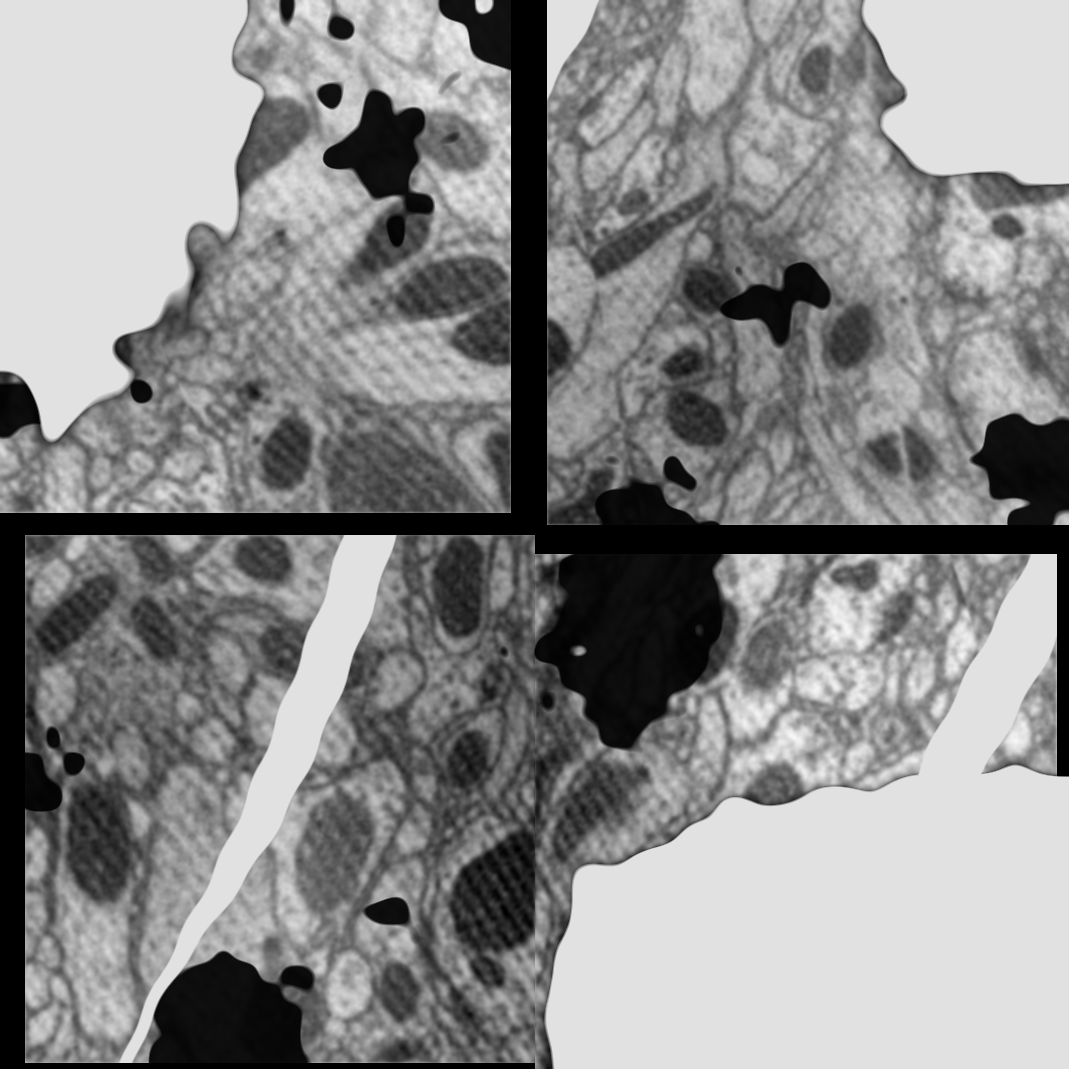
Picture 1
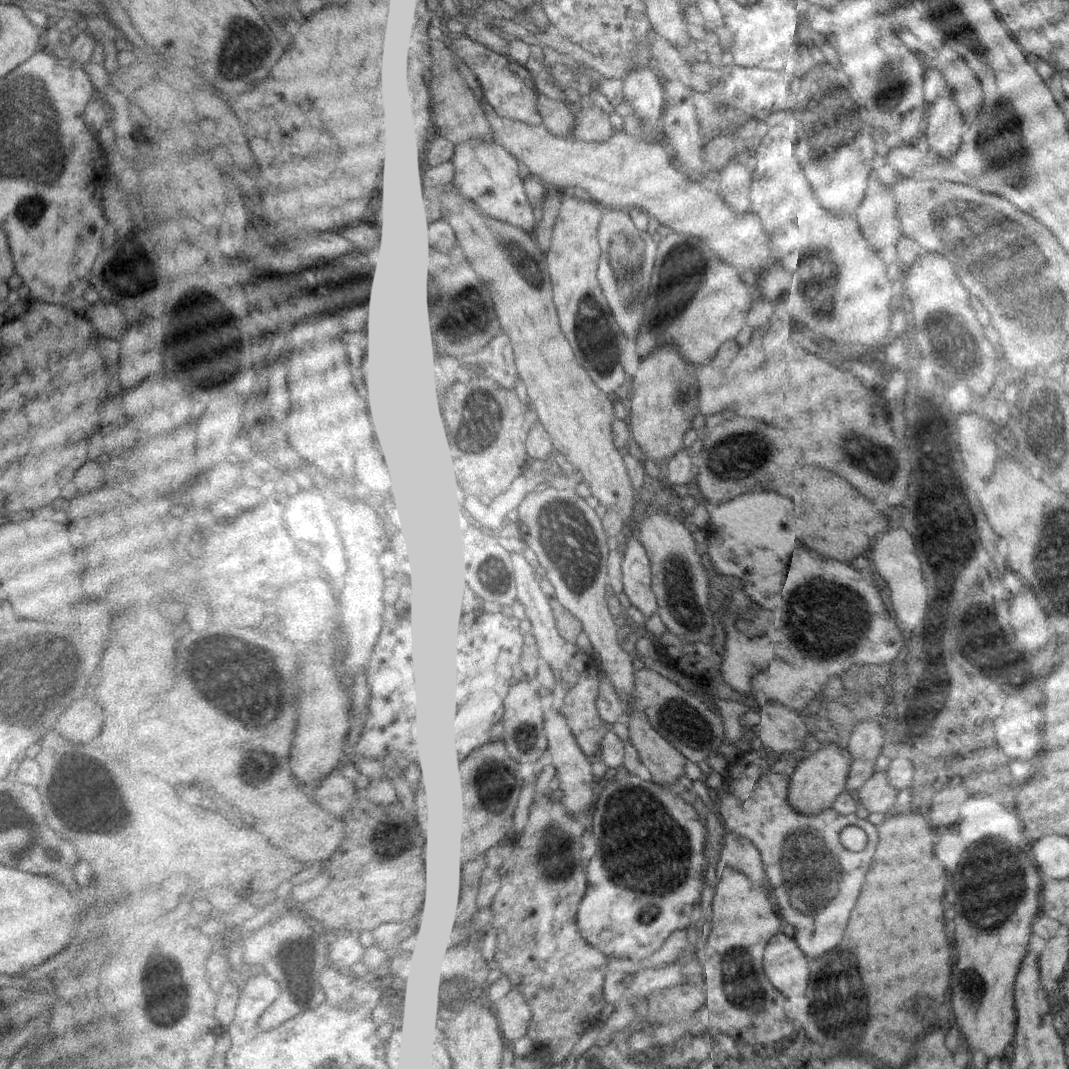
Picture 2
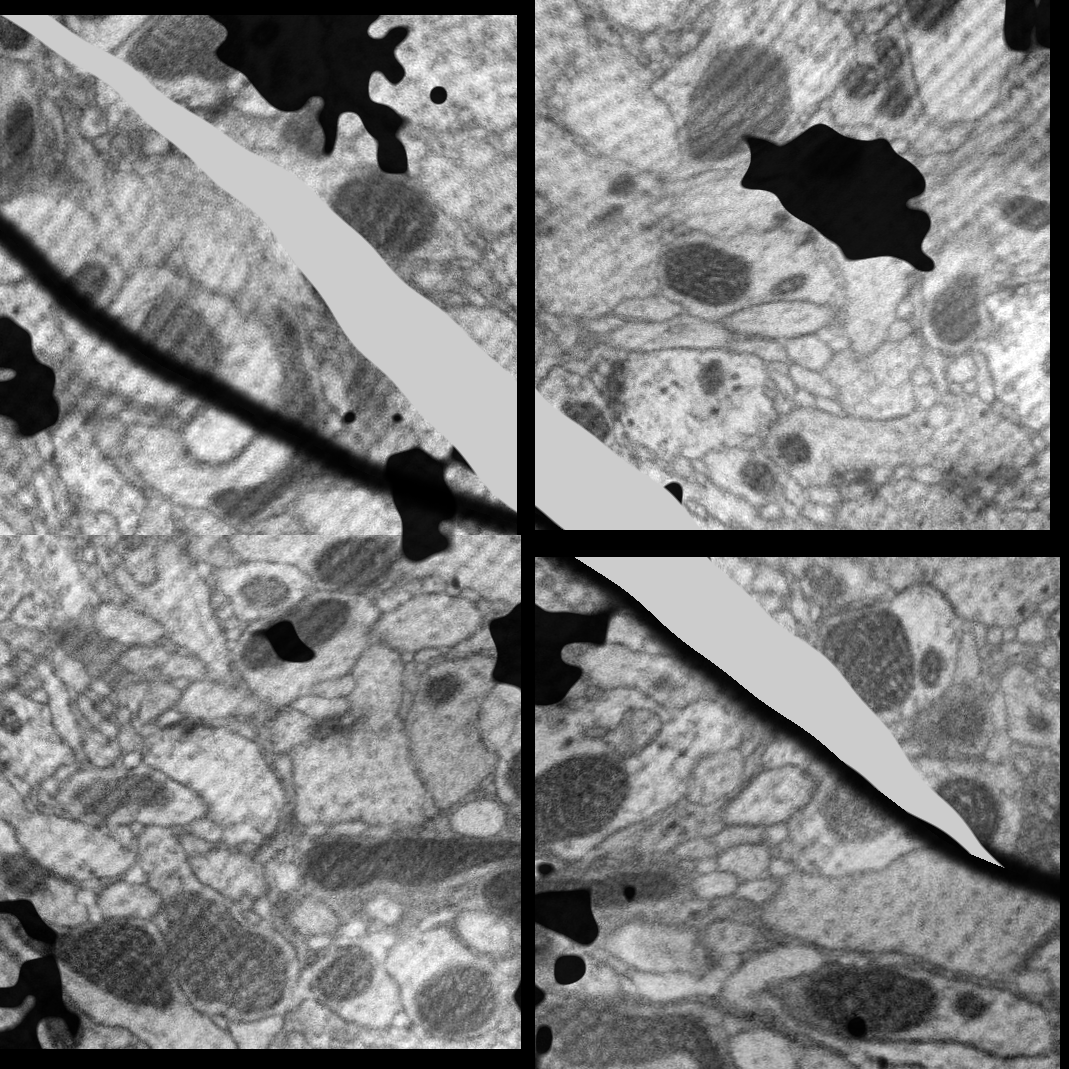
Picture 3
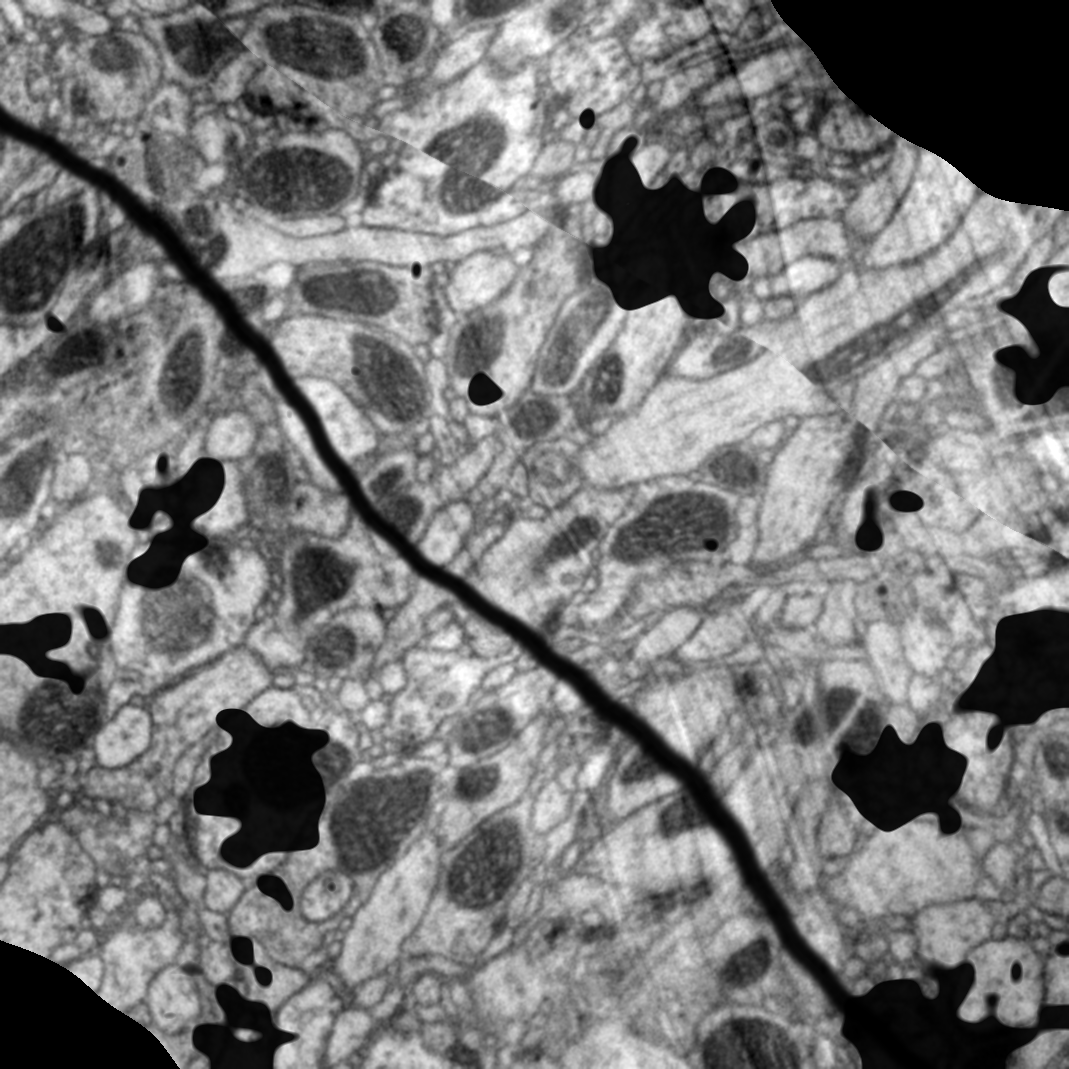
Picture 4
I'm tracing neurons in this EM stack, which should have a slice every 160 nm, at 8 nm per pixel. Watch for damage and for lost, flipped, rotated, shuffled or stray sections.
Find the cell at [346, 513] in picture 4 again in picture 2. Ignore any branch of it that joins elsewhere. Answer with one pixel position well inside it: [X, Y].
[775, 726]

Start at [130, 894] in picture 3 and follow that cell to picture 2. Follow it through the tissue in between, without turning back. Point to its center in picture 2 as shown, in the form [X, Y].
[943, 128]

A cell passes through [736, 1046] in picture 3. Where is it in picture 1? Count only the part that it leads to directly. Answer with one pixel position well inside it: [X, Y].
[32, 860]

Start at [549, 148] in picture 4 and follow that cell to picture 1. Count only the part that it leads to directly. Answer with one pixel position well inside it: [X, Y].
[859, 756]

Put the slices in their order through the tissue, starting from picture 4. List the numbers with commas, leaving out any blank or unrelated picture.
4, 1, 2, 3

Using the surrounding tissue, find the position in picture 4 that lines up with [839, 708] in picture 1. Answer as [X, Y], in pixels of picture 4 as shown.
[568, 112]

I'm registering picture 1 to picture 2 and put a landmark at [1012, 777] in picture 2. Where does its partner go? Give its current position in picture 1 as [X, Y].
[77, 723]

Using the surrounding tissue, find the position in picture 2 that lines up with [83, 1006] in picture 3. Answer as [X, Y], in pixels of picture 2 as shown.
[1050, 114]

